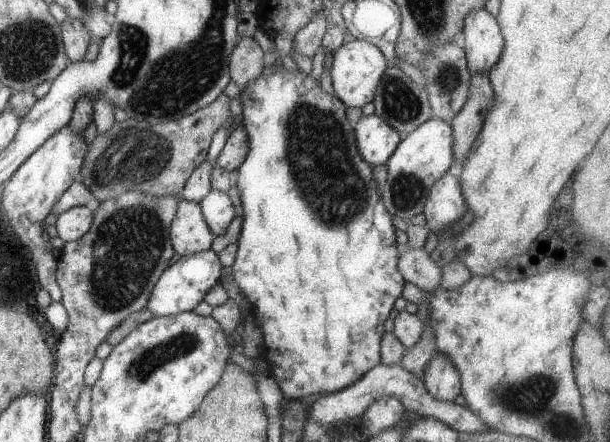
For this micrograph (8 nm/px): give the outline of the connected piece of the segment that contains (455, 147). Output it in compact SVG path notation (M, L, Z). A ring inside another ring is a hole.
M474 74L470 77L468 98L458 114L451 118L452 127L452 164L448 167L449 175L458 176L460 166L464 162L464 154L468 152L478 126L490 106L492 90L487 74Z

